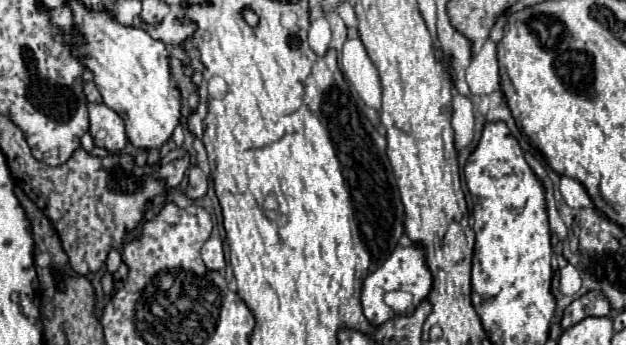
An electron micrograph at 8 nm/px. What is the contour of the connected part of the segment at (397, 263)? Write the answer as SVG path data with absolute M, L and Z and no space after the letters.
M398 245L394 249L394 253L386 259L386 263L364 279L364 285L362 285L364 315L372 325L382 325L384 321L388 321L396 315L384 303L384 299L382 299L384 293L388 293L388 291L410 291L414 295L414 305L420 305L428 297L430 287L432 287L432 275L430 275L430 269L426 267L426 249L422 245L410 245L410 247Z

